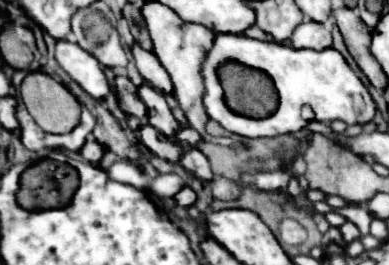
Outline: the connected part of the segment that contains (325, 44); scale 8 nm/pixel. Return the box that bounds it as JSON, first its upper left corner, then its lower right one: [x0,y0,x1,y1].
[290,18,332,50]

